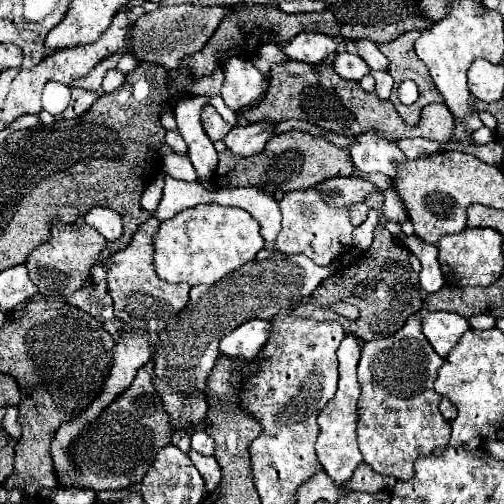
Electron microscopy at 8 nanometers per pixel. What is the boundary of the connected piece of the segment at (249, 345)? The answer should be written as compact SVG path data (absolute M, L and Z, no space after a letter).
M259 318L249 320L221 338L219 352L227 356L241 356L253 360L257 356L259 344L267 340L269 328L271 328L269 320L259 320Z

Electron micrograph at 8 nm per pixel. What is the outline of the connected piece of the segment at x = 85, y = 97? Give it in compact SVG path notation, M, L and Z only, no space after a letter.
M71 88L71 102L69 102L67 110L61 114L61 118L77 118L77 116L81 116L83 112L87 112L87 108L97 98L99 98L99 94L95 94L95 92L87 92L83 88Z

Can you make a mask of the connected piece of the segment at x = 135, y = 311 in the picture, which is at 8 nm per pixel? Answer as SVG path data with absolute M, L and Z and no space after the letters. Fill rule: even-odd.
M151 216L145 224L141 224L131 238L131 244L125 250L115 252L107 264L107 292L113 298L115 318L125 322L135 330L145 330L149 334L157 334L165 328L169 316L179 312L189 300L189 284L167 284L155 276L153 270L153 236L155 228L159 228L159 220ZM145 296L157 300L145 300Z

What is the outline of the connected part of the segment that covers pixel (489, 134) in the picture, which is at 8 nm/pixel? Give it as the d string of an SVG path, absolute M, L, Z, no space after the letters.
M483 126L475 134L471 134L471 140L473 140L475 146L483 146L483 144L487 144L487 142L493 140L493 130L487 128L487 126Z

